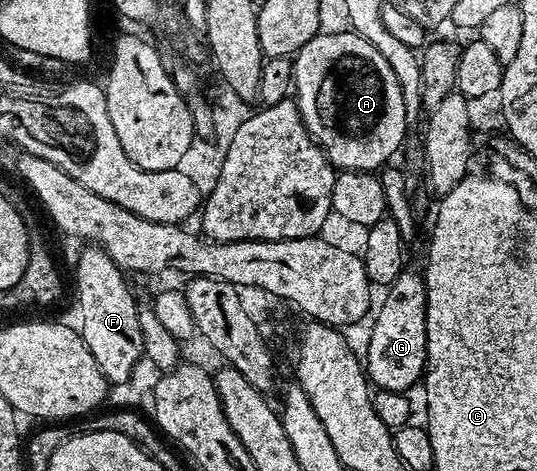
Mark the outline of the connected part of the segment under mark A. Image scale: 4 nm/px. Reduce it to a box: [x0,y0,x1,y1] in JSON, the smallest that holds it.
[292,29,408,172]

